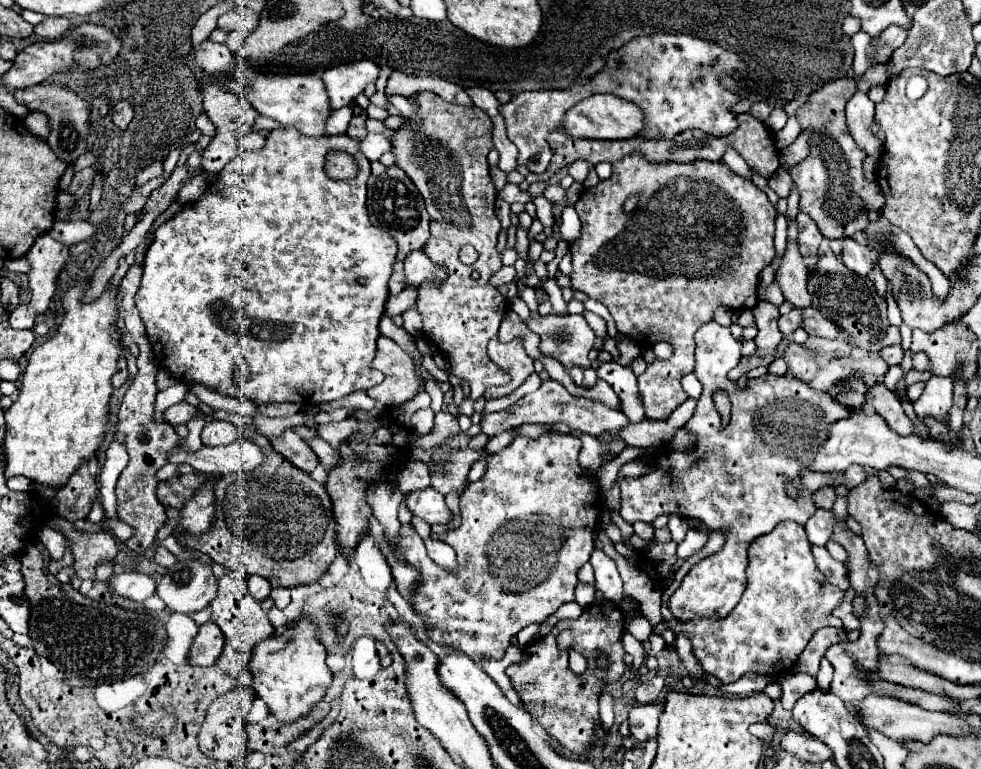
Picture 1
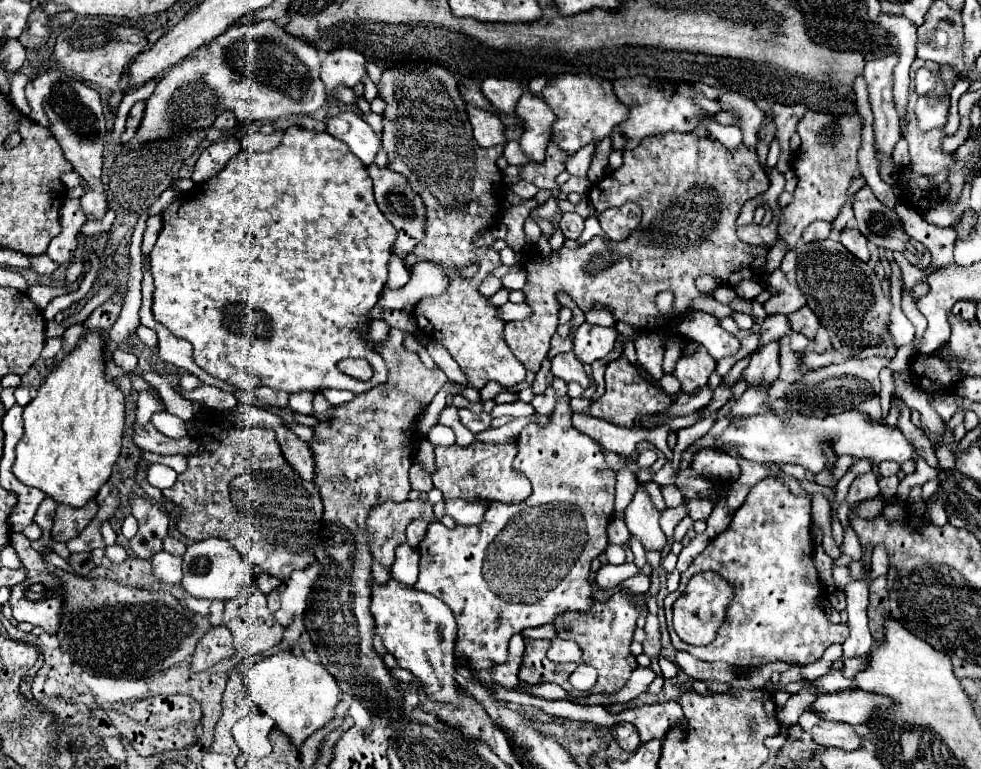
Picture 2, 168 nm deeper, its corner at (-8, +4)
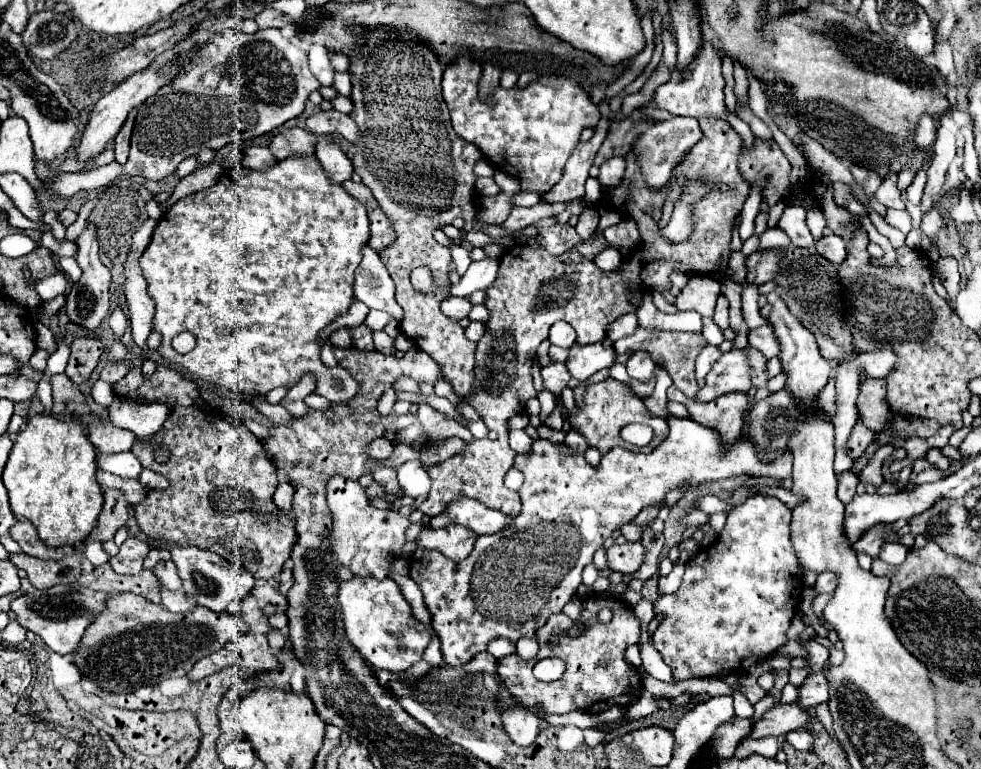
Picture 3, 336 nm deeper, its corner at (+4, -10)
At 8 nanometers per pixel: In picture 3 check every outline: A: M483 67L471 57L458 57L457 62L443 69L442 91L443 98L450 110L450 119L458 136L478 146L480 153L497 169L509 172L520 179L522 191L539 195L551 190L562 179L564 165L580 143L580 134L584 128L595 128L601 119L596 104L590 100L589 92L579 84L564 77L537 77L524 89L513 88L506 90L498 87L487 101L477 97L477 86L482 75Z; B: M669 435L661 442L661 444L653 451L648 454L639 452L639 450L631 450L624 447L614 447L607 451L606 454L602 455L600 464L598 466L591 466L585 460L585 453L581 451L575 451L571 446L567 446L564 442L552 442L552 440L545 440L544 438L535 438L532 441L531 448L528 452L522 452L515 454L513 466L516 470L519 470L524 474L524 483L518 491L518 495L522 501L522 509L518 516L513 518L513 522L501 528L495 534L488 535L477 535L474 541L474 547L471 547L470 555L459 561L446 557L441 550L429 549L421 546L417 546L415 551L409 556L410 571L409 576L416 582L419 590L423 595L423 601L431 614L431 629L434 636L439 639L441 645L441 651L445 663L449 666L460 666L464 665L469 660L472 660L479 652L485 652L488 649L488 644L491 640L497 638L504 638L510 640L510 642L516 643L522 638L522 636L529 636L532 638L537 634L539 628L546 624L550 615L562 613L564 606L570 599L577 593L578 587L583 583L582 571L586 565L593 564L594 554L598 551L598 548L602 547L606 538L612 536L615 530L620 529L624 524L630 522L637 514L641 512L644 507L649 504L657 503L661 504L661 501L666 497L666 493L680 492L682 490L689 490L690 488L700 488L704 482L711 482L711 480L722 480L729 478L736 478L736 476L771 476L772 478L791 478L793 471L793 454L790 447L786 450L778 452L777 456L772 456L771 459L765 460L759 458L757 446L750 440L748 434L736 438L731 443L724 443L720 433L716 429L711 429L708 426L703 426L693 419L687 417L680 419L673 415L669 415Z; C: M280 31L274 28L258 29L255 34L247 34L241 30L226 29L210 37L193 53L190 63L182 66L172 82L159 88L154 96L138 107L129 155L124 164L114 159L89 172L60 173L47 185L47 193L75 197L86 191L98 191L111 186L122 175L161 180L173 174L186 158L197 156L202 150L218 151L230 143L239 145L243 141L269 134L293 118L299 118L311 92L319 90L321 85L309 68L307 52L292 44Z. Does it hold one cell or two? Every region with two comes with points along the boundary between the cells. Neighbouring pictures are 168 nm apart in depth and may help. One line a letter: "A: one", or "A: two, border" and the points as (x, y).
A: one
B: one
C: one

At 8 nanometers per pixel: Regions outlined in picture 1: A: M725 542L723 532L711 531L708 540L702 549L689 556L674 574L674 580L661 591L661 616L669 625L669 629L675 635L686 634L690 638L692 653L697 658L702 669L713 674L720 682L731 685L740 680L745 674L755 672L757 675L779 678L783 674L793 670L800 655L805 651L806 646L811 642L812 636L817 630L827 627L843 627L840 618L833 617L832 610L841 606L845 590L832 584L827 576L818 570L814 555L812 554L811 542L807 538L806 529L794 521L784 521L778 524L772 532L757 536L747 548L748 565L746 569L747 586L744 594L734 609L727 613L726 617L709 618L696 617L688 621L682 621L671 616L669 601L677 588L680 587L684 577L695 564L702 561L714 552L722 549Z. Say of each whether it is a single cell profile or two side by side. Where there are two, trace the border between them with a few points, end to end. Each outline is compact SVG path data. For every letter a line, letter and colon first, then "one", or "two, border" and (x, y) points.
A: one

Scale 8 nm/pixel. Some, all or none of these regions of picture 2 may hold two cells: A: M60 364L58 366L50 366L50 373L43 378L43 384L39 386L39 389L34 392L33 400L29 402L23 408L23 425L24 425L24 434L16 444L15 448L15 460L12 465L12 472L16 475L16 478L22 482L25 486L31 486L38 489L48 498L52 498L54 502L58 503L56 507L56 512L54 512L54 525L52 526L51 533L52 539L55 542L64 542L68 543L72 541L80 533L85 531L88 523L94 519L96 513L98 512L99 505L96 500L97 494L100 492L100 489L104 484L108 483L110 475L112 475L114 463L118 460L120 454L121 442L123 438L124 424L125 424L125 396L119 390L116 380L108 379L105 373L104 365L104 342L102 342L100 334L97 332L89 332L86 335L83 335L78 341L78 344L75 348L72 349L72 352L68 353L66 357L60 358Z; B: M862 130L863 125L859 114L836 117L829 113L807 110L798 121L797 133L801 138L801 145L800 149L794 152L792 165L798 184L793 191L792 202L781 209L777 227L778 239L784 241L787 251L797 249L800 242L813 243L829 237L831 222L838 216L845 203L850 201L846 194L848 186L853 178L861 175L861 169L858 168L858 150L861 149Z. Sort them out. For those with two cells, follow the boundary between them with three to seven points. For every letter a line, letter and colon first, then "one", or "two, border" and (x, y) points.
A: two, border (95, 498), (90, 499), (80, 507), (72, 507), (63, 503), (58, 504)
B: two, border (830, 222), (822, 219), (813, 220), (802, 231), (801, 241)

